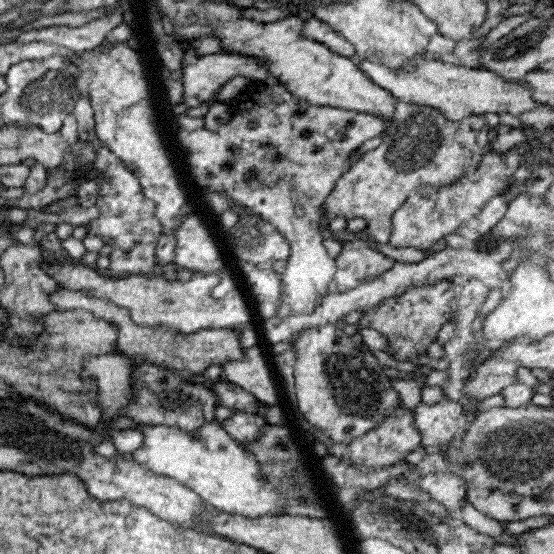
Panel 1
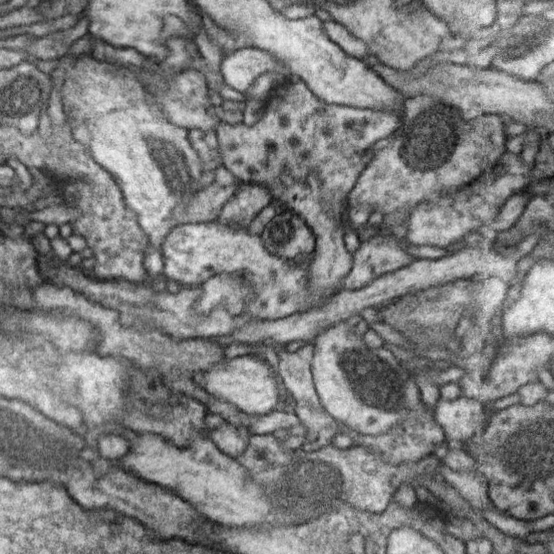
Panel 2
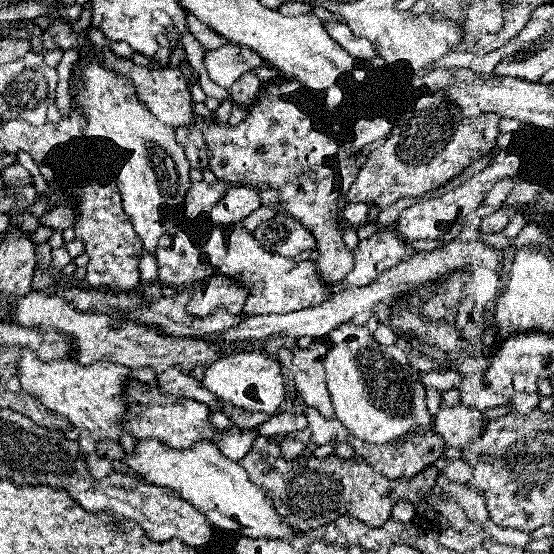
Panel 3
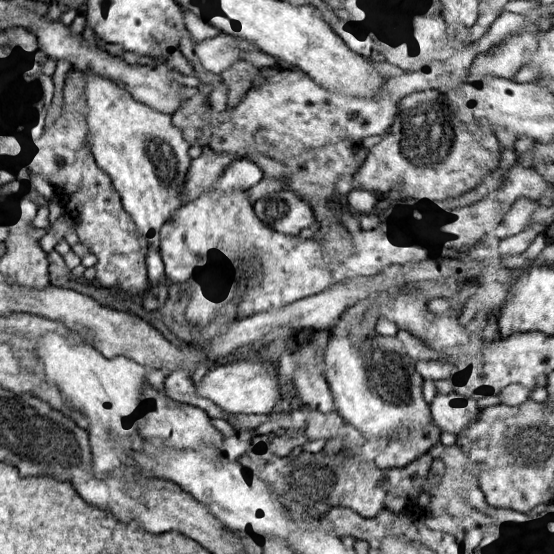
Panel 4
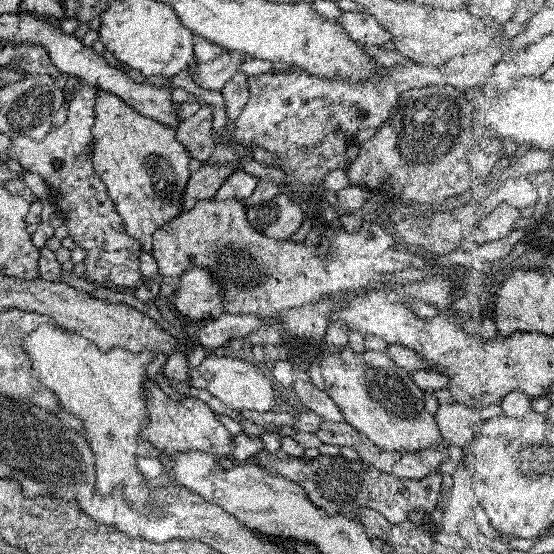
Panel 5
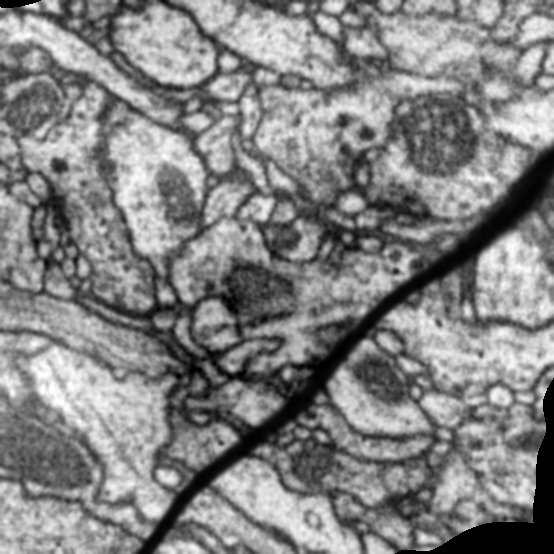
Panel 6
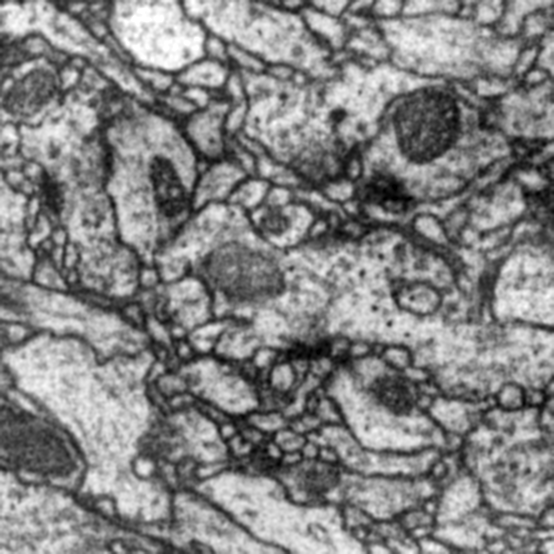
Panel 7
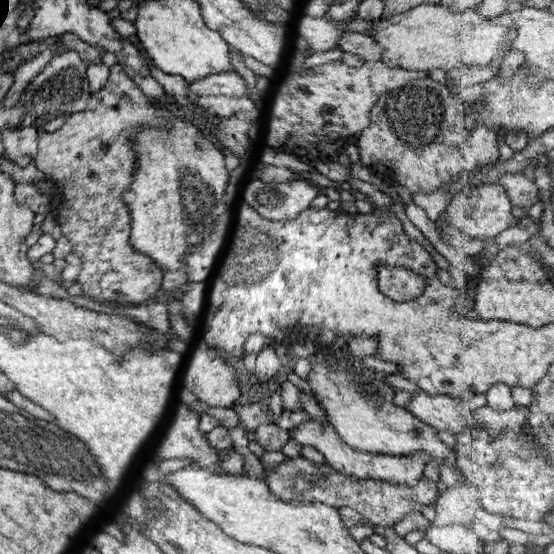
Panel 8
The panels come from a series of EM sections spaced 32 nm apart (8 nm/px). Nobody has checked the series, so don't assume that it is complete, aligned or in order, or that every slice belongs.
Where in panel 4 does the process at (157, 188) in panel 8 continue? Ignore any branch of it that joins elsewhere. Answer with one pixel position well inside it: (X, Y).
(148, 161)

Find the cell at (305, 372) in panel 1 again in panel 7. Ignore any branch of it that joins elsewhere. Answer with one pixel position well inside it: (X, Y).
(380, 406)

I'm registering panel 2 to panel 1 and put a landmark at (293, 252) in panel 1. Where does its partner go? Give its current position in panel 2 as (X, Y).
(317, 247)

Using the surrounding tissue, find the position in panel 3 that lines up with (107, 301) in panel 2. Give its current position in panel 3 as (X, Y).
(96, 309)

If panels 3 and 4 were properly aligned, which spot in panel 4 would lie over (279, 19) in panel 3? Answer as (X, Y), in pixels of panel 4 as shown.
(280, 10)

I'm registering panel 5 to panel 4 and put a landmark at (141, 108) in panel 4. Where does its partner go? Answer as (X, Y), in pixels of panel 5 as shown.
(145, 122)

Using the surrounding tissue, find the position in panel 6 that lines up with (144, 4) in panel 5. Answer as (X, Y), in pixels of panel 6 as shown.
(160, 9)

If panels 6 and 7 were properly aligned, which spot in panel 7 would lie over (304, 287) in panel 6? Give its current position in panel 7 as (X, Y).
(287, 272)

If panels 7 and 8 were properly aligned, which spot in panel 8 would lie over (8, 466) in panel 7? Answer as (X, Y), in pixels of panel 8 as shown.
(30, 473)

